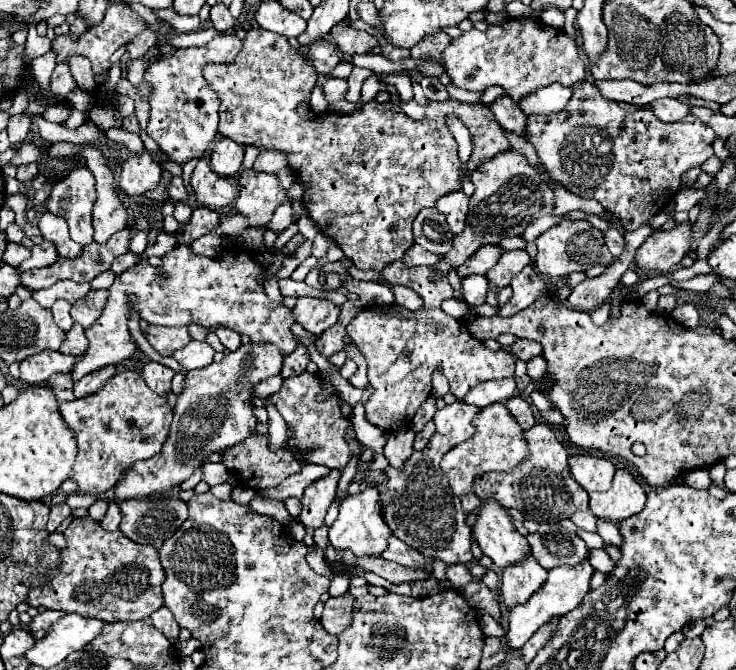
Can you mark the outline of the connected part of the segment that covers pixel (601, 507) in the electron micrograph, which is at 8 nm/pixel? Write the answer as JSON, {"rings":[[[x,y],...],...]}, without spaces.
{"rings":[[[617,469],[611,489],[589,497],[591,513],[605,521],[623,521],[645,507],[645,491],[629,469]]]}

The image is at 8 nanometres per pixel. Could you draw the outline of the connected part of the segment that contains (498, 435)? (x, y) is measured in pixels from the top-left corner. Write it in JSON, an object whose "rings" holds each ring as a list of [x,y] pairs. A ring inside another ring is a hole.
{"rings":[[[493,403],[481,409],[481,415],[477,415],[477,435],[473,435],[473,439],[445,453],[445,457],[441,459],[441,469],[449,479],[449,487],[453,495],[463,497],[473,493],[475,479],[479,475],[491,471],[499,471],[499,473],[513,471],[527,457],[529,457],[529,443],[525,439],[523,427],[517,423],[517,419],[509,413],[509,409],[503,403]]]}

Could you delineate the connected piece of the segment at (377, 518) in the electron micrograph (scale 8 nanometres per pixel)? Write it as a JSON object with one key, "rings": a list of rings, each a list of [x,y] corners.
{"rings":[[[367,487],[365,491],[345,497],[339,507],[339,517],[329,529],[331,545],[335,549],[351,549],[355,555],[381,555],[387,549],[387,539],[391,535],[381,507],[381,491],[377,487]]]}

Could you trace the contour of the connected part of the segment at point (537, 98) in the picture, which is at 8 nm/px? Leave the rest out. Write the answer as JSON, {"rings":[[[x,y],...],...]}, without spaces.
{"rings":[[[553,83],[547,85],[543,89],[537,89],[533,93],[533,97],[525,97],[523,101],[519,101],[519,109],[525,115],[533,115],[533,113],[555,113],[565,109],[567,99],[571,97],[571,87]]]}

